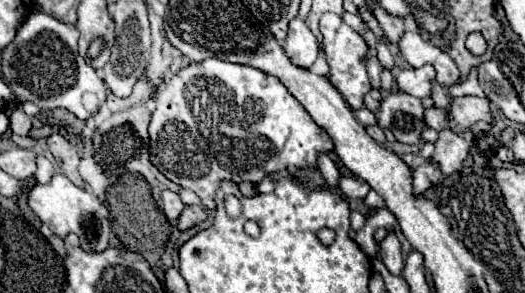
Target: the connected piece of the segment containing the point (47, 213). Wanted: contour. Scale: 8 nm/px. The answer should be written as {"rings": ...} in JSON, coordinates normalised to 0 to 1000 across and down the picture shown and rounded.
{"rings":[[[105,594],[93,628],[63,635],[55,655],[55,703],[78,744],[78,758],[90,765],[120,819],[131,799],[147,799],[150,840],[162,860],[196,860],[208,846],[208,826],[215,805],[208,717],[192,696],[192,683],[181,662],[143,635],[128,601]]]}

